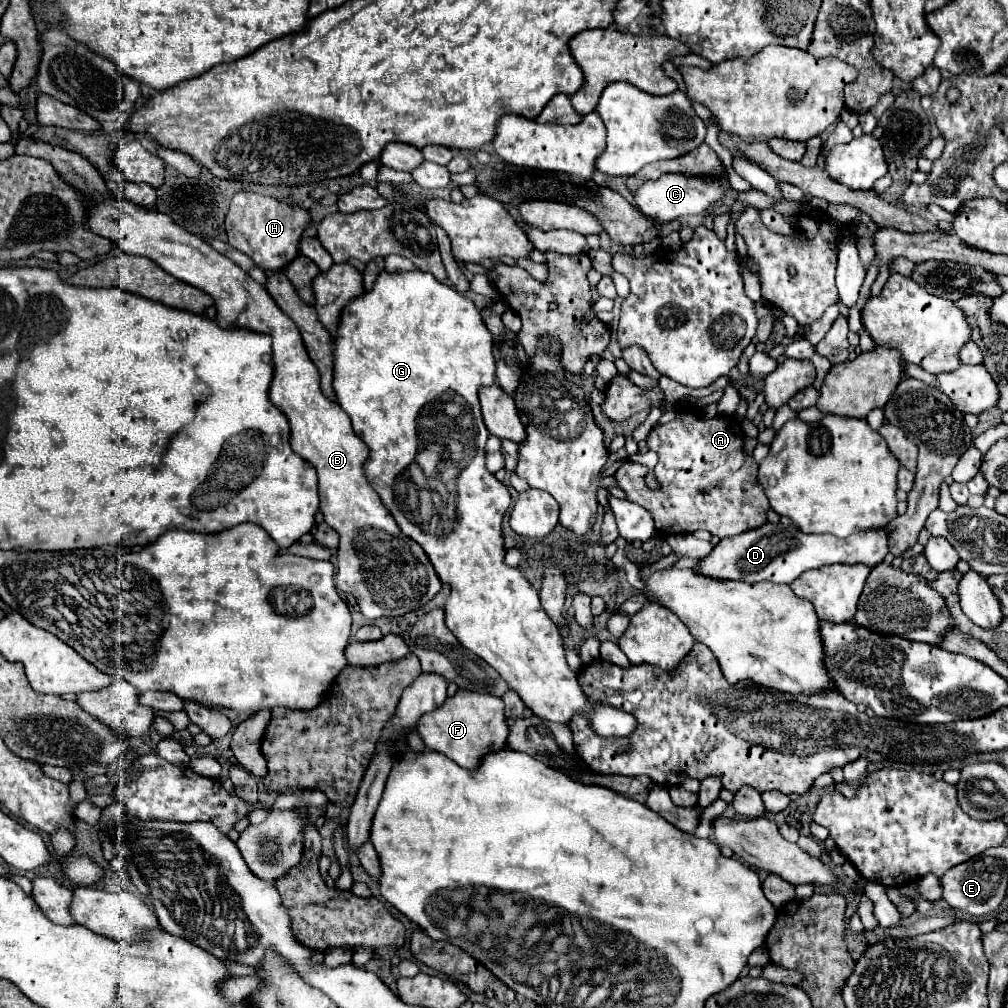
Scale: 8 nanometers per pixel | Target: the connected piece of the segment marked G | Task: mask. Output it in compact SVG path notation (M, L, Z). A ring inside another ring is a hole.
M381 272L373 290L349 302L349 306L343 310L341 326L335 338L333 376L333 388L339 406L349 414L355 434L371 450L371 456L365 464L365 474L371 486L391 510L399 528L429 554L429 560L433 560L441 582L451 586L451 596L445 604L447 628L467 650L493 666L501 678L509 682L509 688L515 690L535 712L535 716L569 724L573 714L579 714L589 720L591 730L601 738L631 736L637 728L637 718L625 710L617 710L607 702L593 702L587 698L579 684L577 672L567 664L557 624L539 604L539 592L527 582L519 568L509 568L503 562L505 548L501 522L511 504L511 494L507 486L485 468L485 442L489 438L489 430L483 424L477 398L481 386L493 386L497 380L493 334L487 330L473 300L459 294L455 288L437 282L431 272ZM429 428L437 428L437 442L447 454L451 454L453 468L457 466L457 480L441 480L431 488L415 486L415 480L407 476L409 466L423 446L421 436L433 436L429 434Z

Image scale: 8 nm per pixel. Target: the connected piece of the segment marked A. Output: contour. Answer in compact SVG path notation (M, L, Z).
M681 410L677 412L675 420L655 426L647 436L647 446L659 454L659 462L653 468L659 490L651 490L645 484L647 466L637 462L623 462L619 470L613 474L617 486L625 492L625 498L629 502L635 502L643 508L647 508L653 514L655 526L659 532L671 536L671 534L691 534L695 530L707 530L719 538L735 536L745 530L753 530L761 526L767 520L769 500L763 492L763 486L757 482L757 462L753 456L743 452L743 440L745 434L739 426L739 422L733 416L715 416L715 418L703 418L697 412Z

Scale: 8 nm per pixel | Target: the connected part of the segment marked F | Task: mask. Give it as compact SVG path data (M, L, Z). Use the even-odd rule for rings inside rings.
M459 690L453 698L447 698L441 708L433 710L433 714L425 714L417 732L423 738L427 750L445 754L459 766L473 770L481 766L485 754L507 748L509 726L505 718L505 704L501 698L493 698L489 694Z

